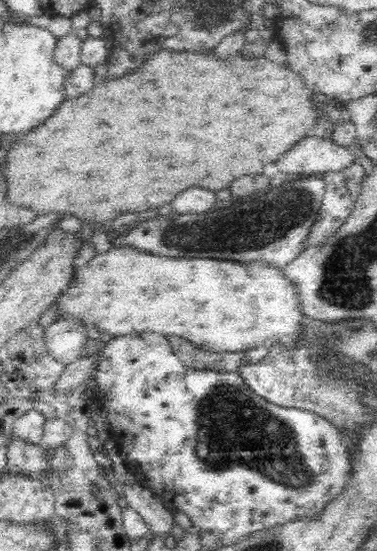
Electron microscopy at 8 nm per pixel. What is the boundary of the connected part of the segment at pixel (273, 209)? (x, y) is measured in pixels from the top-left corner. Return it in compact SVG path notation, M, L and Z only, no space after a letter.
M311 175L302 180L286 180L279 186L272 186L266 190L261 200L241 204L239 208L237 206L228 208L228 204L223 204L223 210L219 210L218 206L207 213L181 214L172 211L167 215L157 215L151 219L134 223L133 228L123 236L113 235L111 237L112 248L141 250L147 254L169 258L214 258L239 262L258 260L283 267L293 262L308 247L307 238L321 210L325 192L326 184L319 175Z

